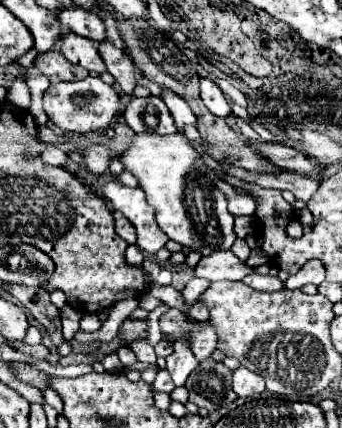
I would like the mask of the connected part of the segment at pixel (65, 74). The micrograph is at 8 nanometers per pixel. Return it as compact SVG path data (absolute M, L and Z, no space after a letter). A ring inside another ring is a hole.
M53 51L53 53L45 53L45 55L37 57L35 65L41 69L41 73L45 73L49 77L51 83L81 81L81 79L89 77L87 69L81 69L81 67L73 65L71 61L67 61L61 51Z

